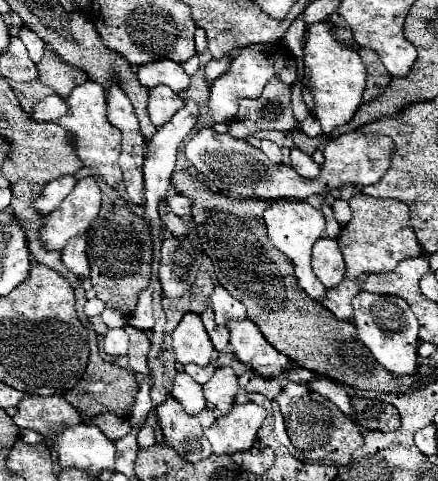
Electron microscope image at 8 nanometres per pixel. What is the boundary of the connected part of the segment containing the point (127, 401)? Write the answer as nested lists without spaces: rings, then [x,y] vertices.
[[[95,332],[89,334],[89,346],[91,346],[91,356],[89,356],[87,370],[85,370],[81,382],[77,382],[75,388],[65,392],[65,400],[71,402],[73,408],[77,408],[83,422],[87,422],[87,420],[91,420],[91,418],[95,418],[103,412],[117,414],[119,418],[129,418],[129,414],[133,412],[133,398],[137,394],[135,376],[129,370],[123,370],[121,366],[117,366],[113,362],[105,362],[99,356],[97,342],[95,342]]]

